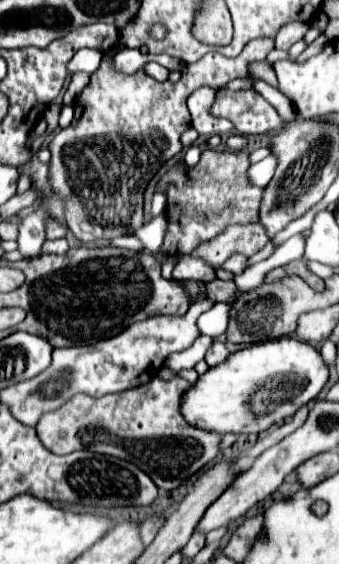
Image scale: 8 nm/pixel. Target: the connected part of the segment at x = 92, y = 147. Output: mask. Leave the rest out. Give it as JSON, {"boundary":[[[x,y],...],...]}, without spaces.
{"boundary":[[[253,40],[247,44],[239,58],[225,58],[217,52],[209,52],[199,60],[199,64],[189,64],[183,68],[183,76],[177,84],[171,82],[157,82],[147,76],[143,70],[135,74],[123,74],[115,70],[113,56],[103,56],[101,66],[95,74],[91,74],[91,82],[85,86],[81,96],[75,104],[77,122],[71,122],[69,128],[59,130],[51,144],[51,162],[49,162],[49,182],[53,190],[65,202],[65,220],[69,230],[75,234],[77,240],[89,244],[95,240],[111,240],[133,234],[137,228],[143,226],[143,196],[149,186],[149,180],[159,172],[159,168],[181,152],[181,130],[191,126],[191,114],[187,110],[187,96],[201,88],[221,88],[235,78],[243,78],[249,74],[249,64],[265,60],[273,48],[273,40]]]}

